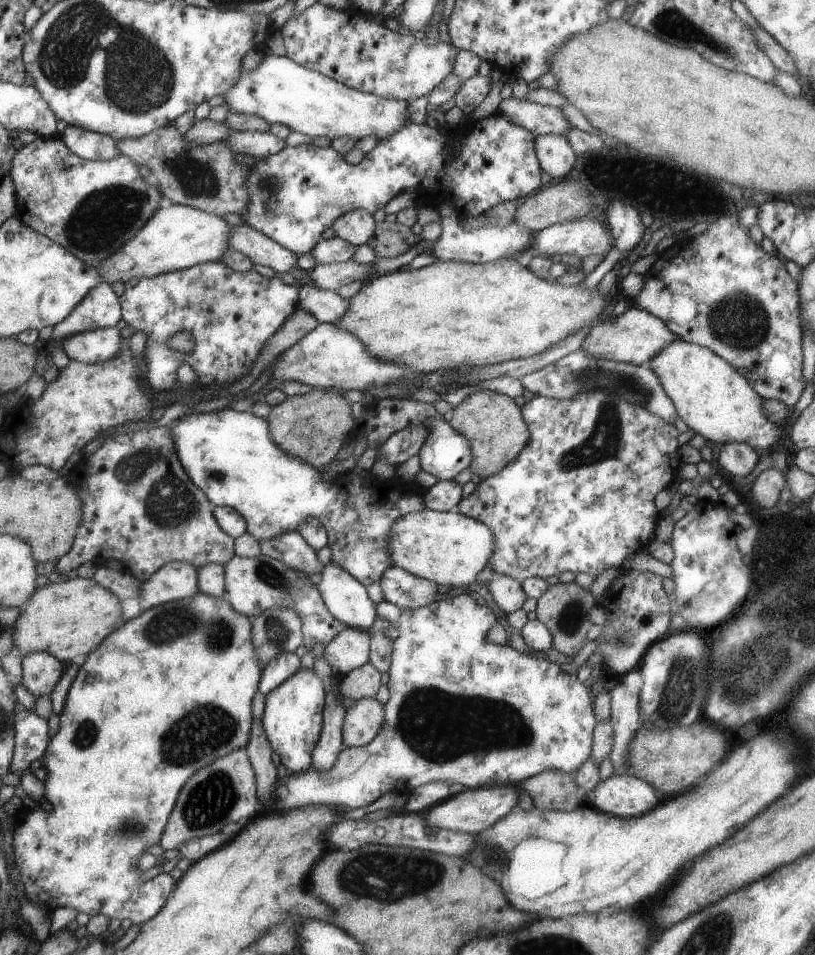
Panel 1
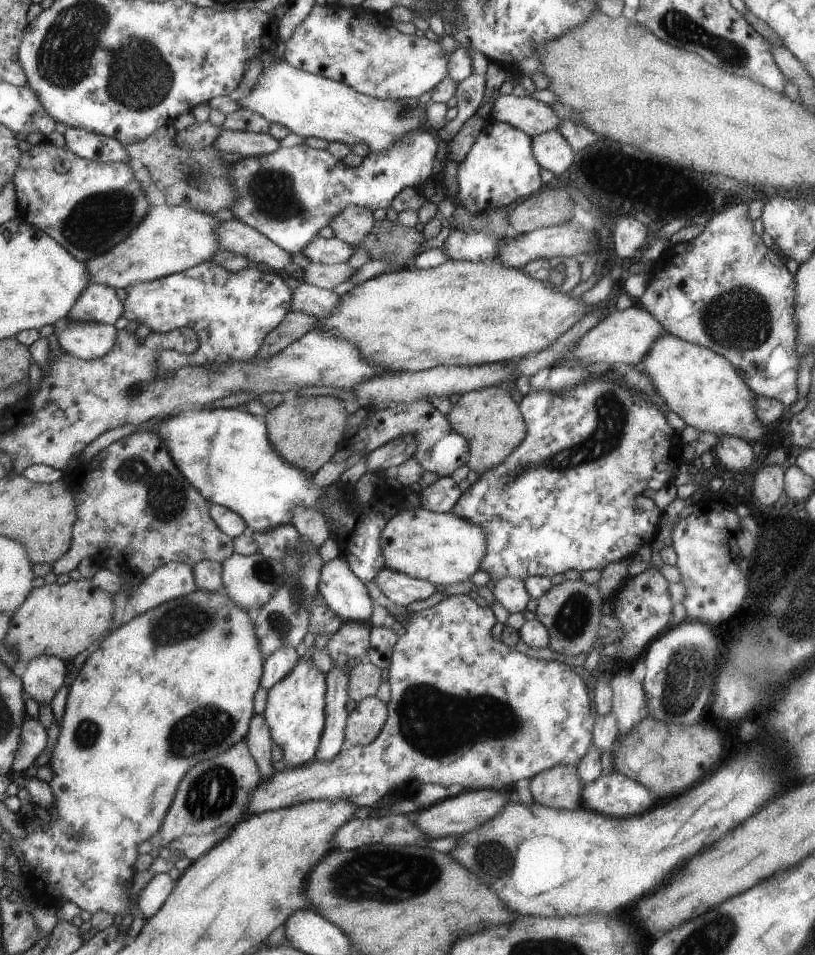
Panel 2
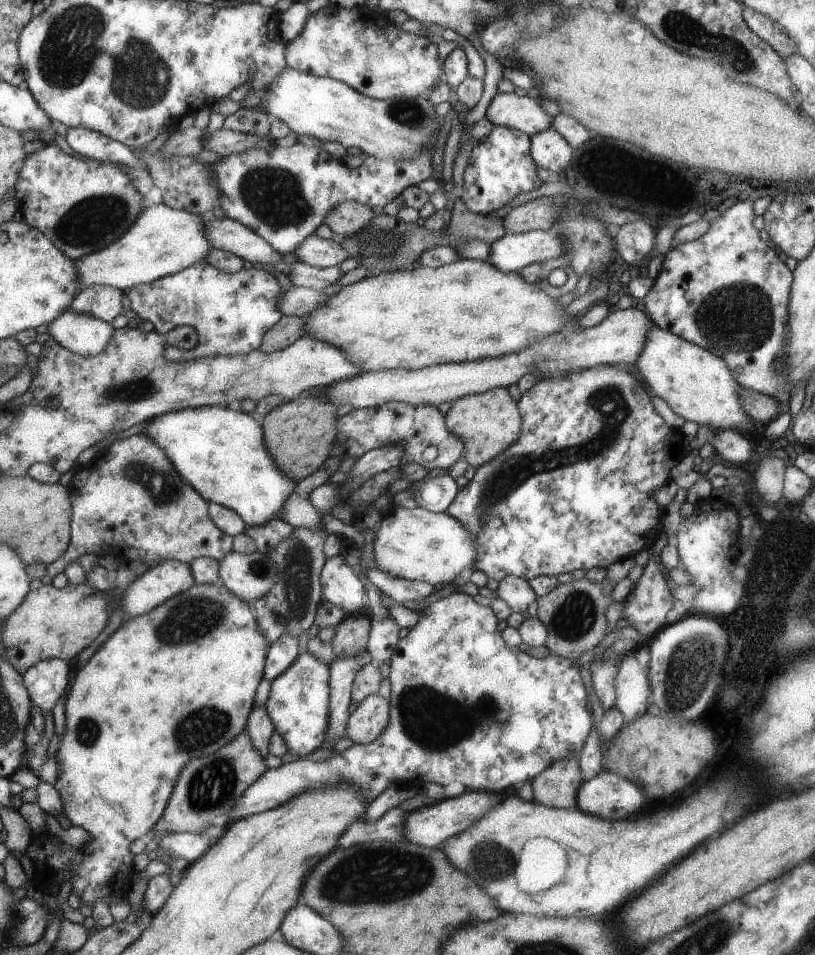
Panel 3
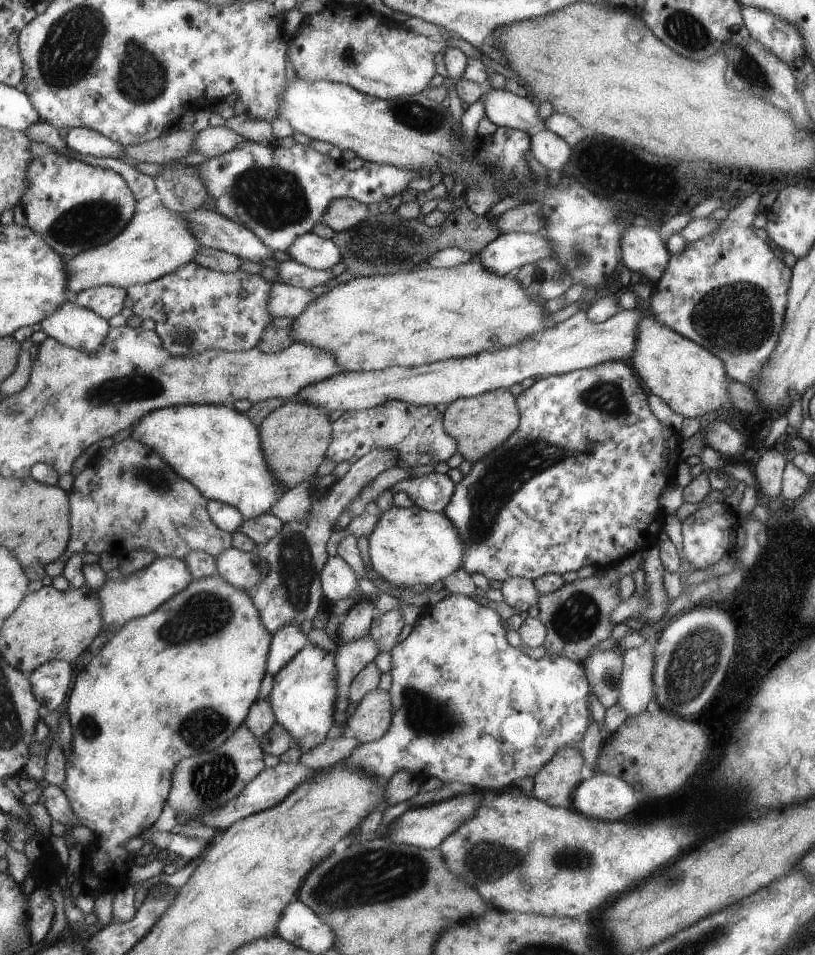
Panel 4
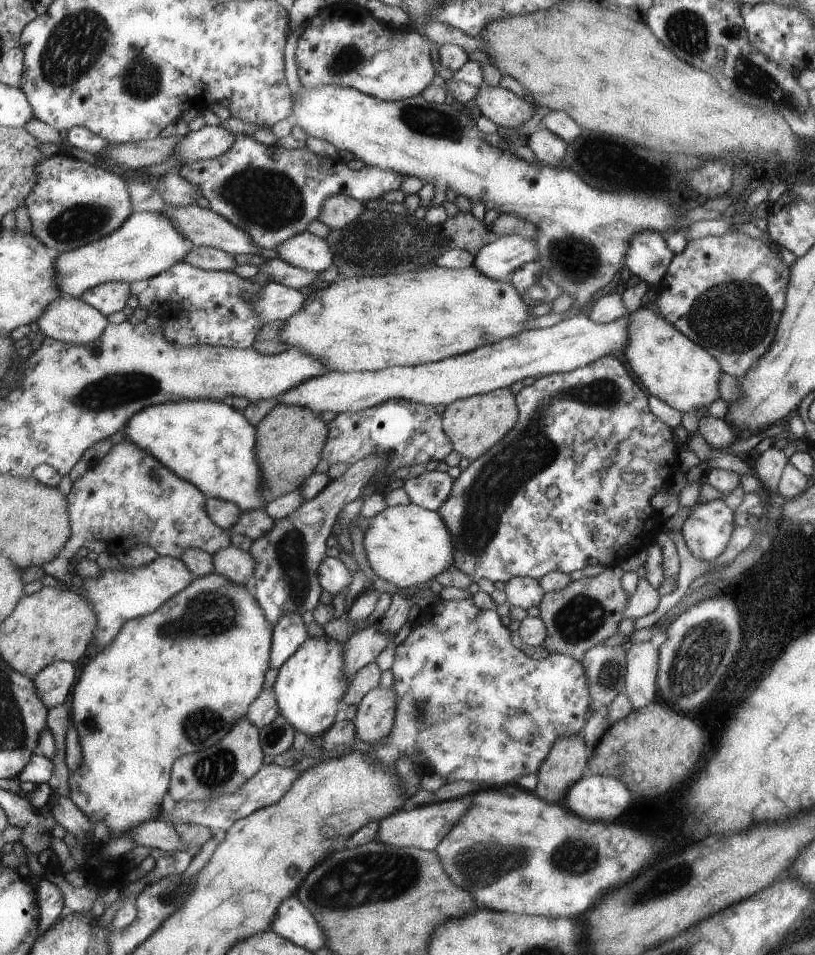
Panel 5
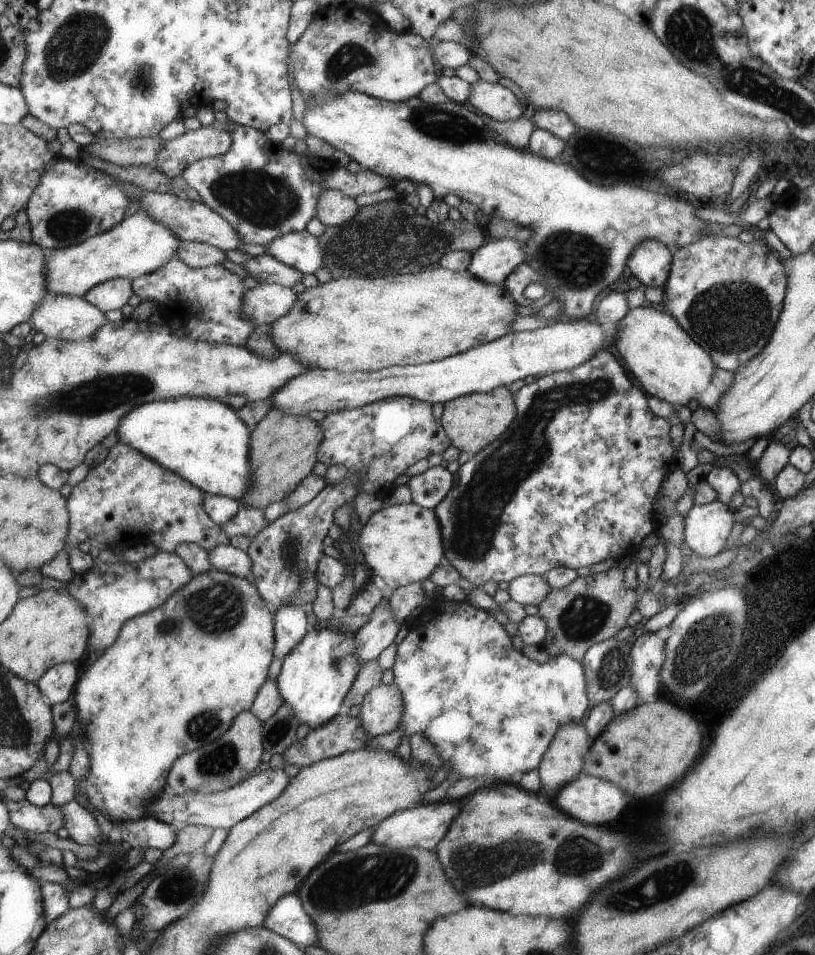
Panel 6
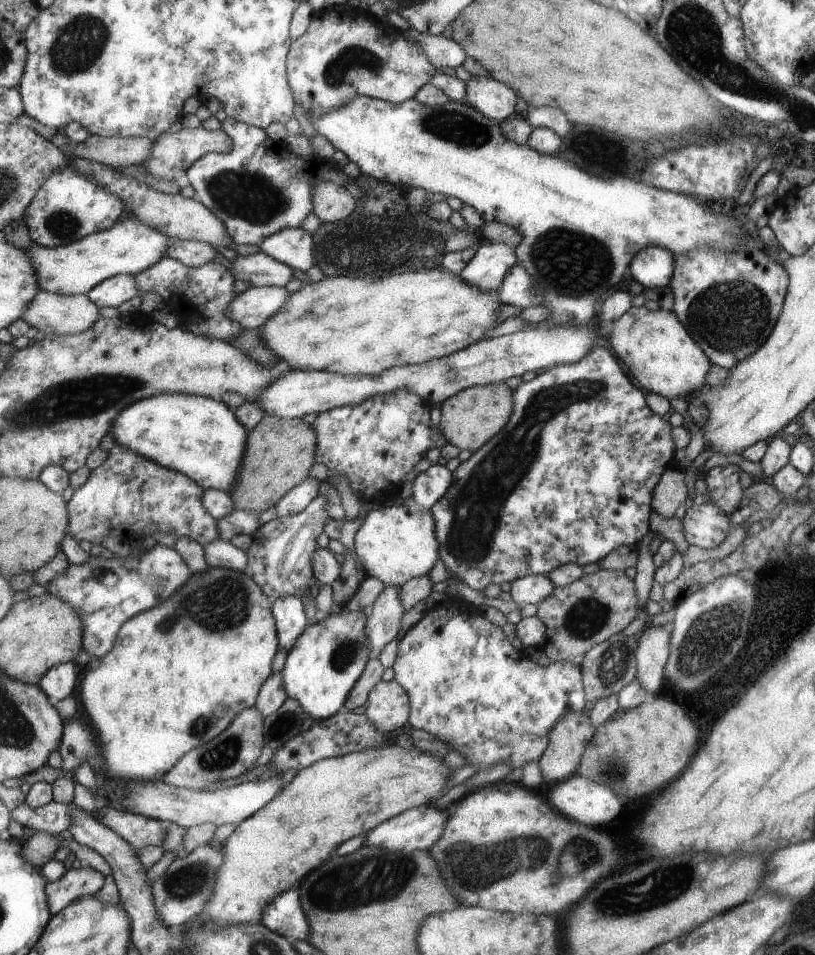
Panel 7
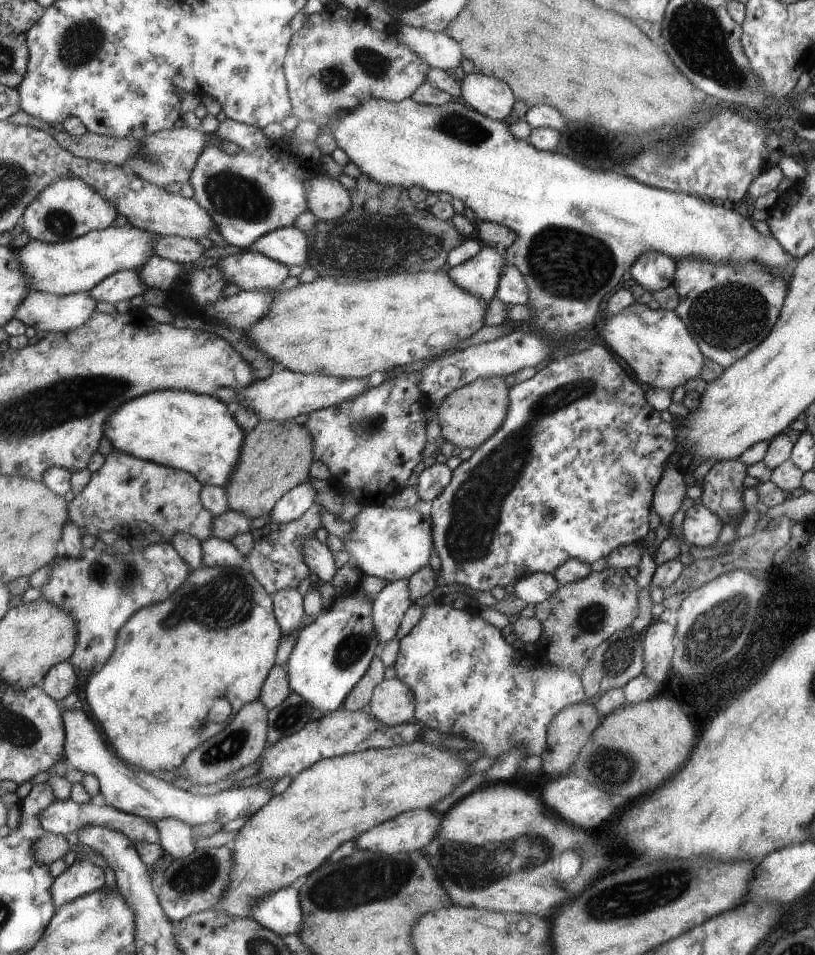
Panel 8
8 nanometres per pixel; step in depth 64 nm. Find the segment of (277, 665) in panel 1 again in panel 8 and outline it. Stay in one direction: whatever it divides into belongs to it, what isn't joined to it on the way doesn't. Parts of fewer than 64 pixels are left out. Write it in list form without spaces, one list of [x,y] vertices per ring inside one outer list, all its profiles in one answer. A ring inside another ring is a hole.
[[[297,587],[282,588],[271,595],[272,609],[275,611],[281,634],[288,635],[303,616],[302,596],[297,591]]]

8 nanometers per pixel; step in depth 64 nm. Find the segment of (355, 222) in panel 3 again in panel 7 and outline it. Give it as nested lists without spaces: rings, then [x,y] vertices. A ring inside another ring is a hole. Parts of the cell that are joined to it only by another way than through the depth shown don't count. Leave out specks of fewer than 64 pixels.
[[[319,181],[311,192],[312,213],[321,223],[345,220],[353,212],[356,199],[331,181]]]

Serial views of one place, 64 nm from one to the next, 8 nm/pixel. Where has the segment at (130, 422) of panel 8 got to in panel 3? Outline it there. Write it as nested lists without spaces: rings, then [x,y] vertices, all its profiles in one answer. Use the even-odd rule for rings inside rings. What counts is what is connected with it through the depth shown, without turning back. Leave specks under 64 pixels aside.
[[[213,405],[161,413],[145,423],[141,433],[163,448],[177,472],[208,503],[217,503],[230,508],[243,519],[247,527],[263,525],[265,521],[278,518],[281,504],[293,490],[295,480],[284,474],[267,452],[261,421],[257,421],[251,414],[236,409],[235,406]]]

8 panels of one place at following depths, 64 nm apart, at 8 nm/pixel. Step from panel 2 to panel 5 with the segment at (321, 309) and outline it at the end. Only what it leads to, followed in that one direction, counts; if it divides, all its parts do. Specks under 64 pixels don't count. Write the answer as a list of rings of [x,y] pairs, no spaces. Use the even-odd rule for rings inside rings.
[[[269,281],[260,290],[263,292],[256,294],[253,308],[263,324],[288,319],[304,301],[299,289],[276,282]]]

